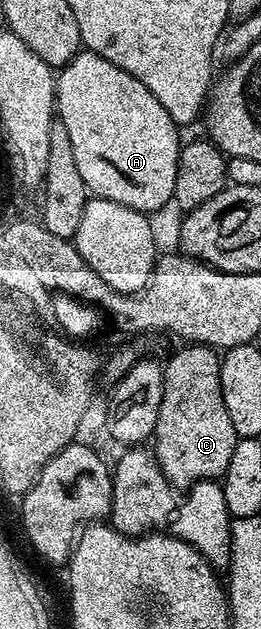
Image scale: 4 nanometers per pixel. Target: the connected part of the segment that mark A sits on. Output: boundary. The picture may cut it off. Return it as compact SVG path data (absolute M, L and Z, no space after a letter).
M87 49L81 50L80 54L72 58L72 62L63 67L56 79L56 111L59 122L64 123L66 133L70 133L70 145L74 145L74 165L78 165L78 173L82 173L82 181L95 198L109 199L118 205L126 205L130 209L145 213L153 213L152 211L158 210L159 207L173 202L174 177L178 173L178 157L180 156L182 138L180 139L179 133L176 132L179 131L178 125L170 117L170 113L166 113L166 109L162 109L162 101L158 101L158 97L154 97L154 93L150 93L150 89L146 89L146 85L142 85L142 81L138 81L118 65L106 61L101 55L96 55Z

